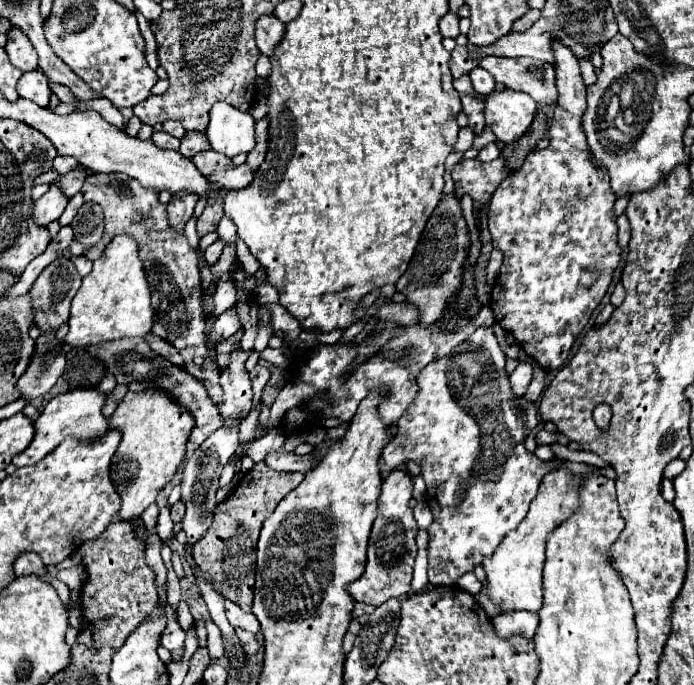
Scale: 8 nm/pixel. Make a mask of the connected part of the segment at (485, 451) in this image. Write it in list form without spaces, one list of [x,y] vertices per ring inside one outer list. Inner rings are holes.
[[[490,326],[476,328],[450,354],[430,362],[424,370],[420,370],[416,382],[418,394],[400,418],[396,436],[384,448],[382,458],[392,470],[404,468],[406,462],[416,462],[420,466],[426,482],[426,504],[434,516],[428,526],[428,582],[432,586],[452,586],[462,574],[472,572],[486,556],[492,556],[500,538],[518,526],[546,472],[563,466],[574,474],[585,474],[591,467],[559,459],[542,462],[526,450],[524,412],[510,388],[506,352]]]

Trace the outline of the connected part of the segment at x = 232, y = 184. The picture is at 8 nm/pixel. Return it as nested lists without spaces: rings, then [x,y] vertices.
[[[214,150],[196,154],[192,162],[200,170],[200,174],[204,174],[204,178],[208,178],[212,184],[222,186],[222,190],[246,188],[254,178],[254,172],[248,170],[246,164],[234,166],[228,156]]]

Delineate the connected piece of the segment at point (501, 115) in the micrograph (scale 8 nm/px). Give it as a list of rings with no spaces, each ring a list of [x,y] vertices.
[[[510,88],[494,90],[486,98],[486,126],[496,134],[500,142],[516,142],[532,124],[536,114],[536,102],[524,92]]]

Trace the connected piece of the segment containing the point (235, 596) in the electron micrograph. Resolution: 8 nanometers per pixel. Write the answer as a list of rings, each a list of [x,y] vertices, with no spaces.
[[[258,462],[248,474],[242,476],[230,496],[216,506],[214,522],[208,534],[194,544],[192,556],[200,570],[214,576],[218,592],[236,602],[244,612],[252,608],[252,588],[256,572],[256,542],[262,522],[274,512],[278,502],[302,482],[298,472],[274,472],[264,462]]]

